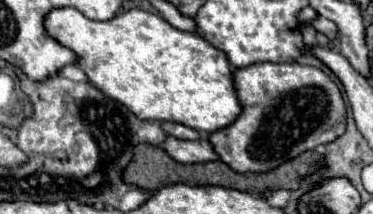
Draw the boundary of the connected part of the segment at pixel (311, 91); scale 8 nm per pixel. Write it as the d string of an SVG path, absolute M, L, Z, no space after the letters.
M296 62L250 64L234 70L234 84L242 104L240 116L230 126L194 142L166 136L162 148L168 156L184 164L218 160L220 156L236 172L268 172L306 150L334 140L346 128L342 94L330 76L318 68Z

